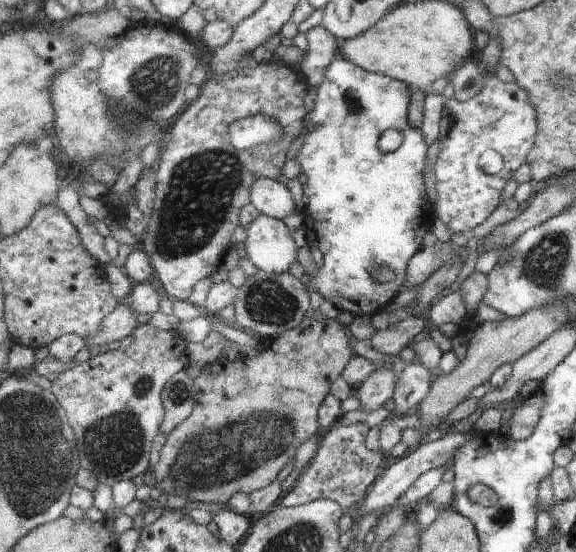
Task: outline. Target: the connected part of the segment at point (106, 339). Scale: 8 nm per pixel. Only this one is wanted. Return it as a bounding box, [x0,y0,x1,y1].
[87,299,141,348]

